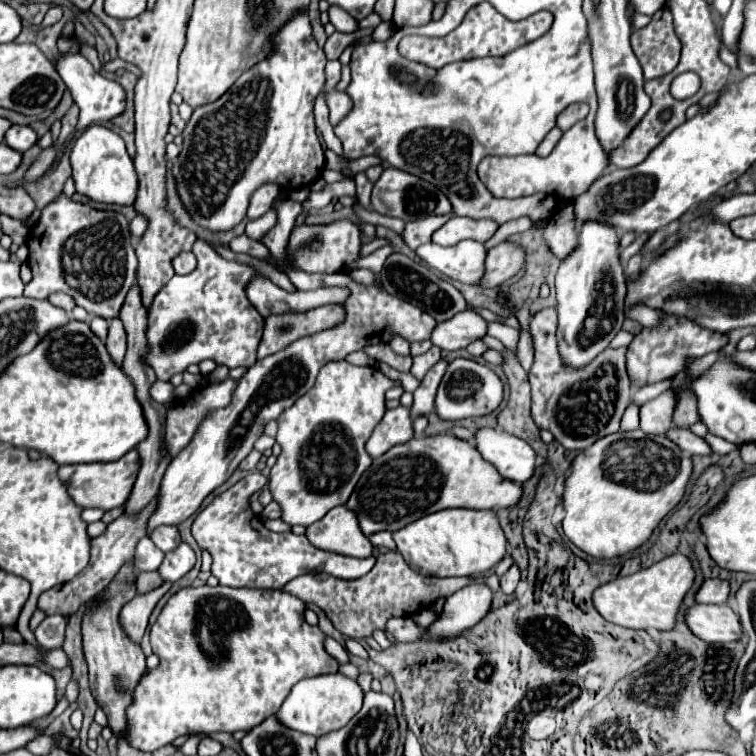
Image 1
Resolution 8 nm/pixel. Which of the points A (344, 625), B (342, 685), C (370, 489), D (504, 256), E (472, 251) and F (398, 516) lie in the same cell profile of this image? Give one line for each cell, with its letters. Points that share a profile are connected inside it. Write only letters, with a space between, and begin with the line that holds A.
A
B
C F
D
E

